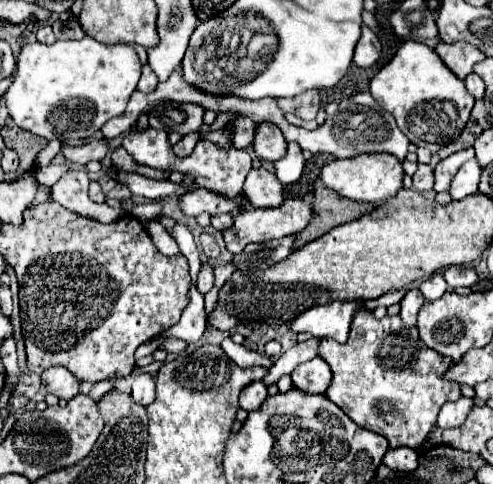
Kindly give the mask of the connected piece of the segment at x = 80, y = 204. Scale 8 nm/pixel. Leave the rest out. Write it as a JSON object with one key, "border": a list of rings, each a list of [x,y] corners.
{"border":[[[69,170],[65,172],[59,182],[51,188],[51,202],[59,202],[63,208],[77,212],[87,218],[95,218],[101,222],[113,222],[121,218],[121,210],[113,210],[107,204],[91,202],[89,194],[89,176],[83,170]]]}

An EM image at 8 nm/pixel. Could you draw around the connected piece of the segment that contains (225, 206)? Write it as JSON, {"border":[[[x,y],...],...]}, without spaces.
{"border":[[[197,190],[191,194],[183,194],[181,198],[181,208],[187,216],[199,216],[201,212],[209,212],[211,216],[227,212],[227,214],[237,214],[239,206],[241,206],[241,196],[235,198],[225,198],[219,192],[213,190]]]}

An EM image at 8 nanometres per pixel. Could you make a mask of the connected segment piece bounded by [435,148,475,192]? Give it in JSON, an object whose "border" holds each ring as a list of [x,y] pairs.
{"border":[[[467,148],[467,150],[455,152],[449,158],[441,160],[437,164],[437,168],[435,168],[435,192],[445,192],[449,188],[449,182],[453,180],[453,176],[457,174],[457,170],[461,168],[461,164],[467,162],[467,160],[471,160],[473,156],[475,156],[475,150]]]}

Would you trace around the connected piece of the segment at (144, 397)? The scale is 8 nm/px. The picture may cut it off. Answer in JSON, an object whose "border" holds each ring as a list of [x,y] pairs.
{"border":[[[139,374],[133,380],[133,400],[141,406],[149,406],[155,400],[155,380],[149,374]]]}

